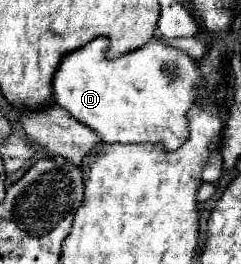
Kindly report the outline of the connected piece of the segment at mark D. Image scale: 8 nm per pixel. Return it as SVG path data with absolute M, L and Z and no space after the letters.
M95 38L83 48L67 54L59 70L53 78L53 96L55 102L65 108L73 118L95 130L107 144L159 144L165 152L177 150L189 136L189 122L187 112L191 106L203 102L203 96L195 92L195 86L199 84L199 68L193 58L189 58L183 50L173 48L167 42L161 42L157 38L149 40L149 44L123 54L115 60L105 58L107 50L107 38Z

